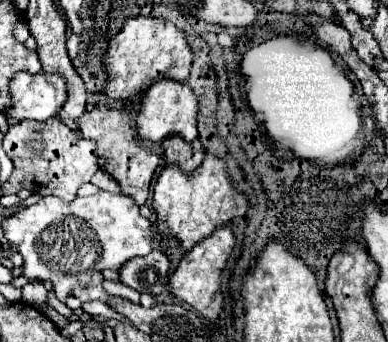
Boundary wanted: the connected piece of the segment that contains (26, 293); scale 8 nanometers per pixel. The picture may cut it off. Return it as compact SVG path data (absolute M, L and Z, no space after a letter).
M29 283L29 287L23 287L23 303L27 305L39 305L47 301L47 289L43 283Z

